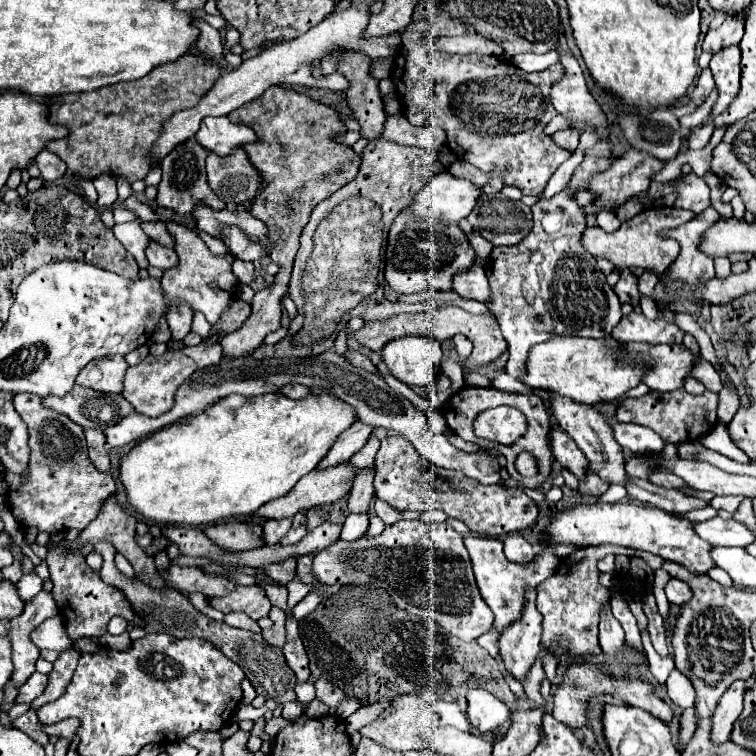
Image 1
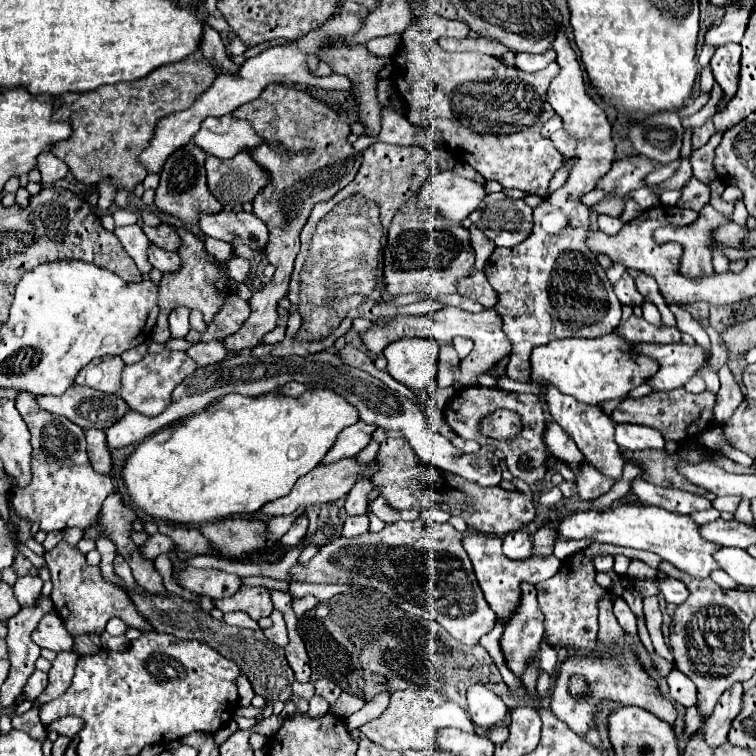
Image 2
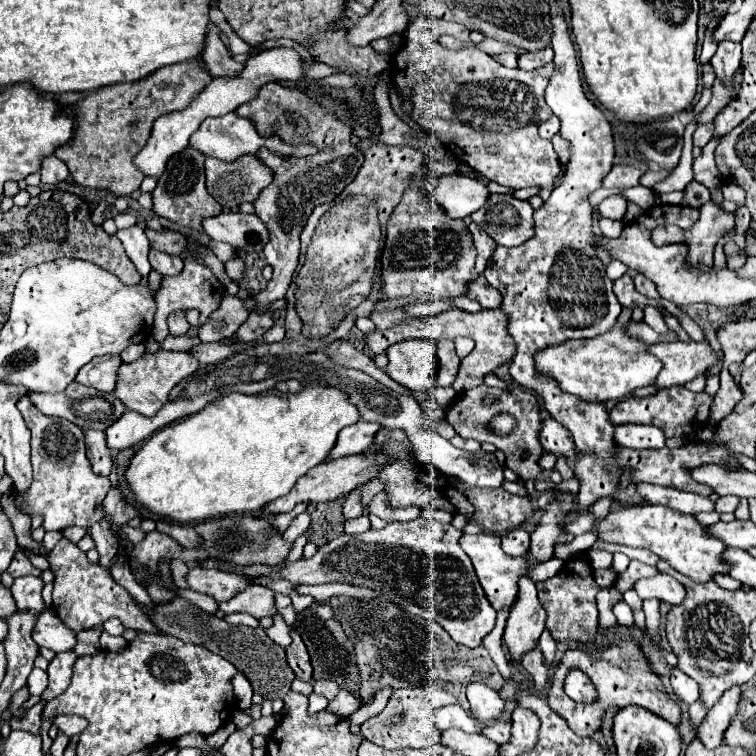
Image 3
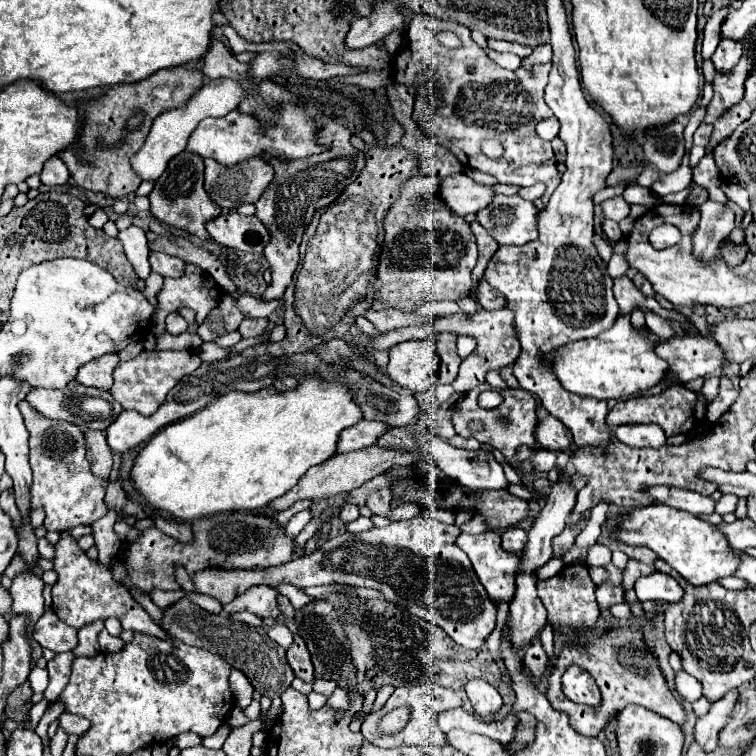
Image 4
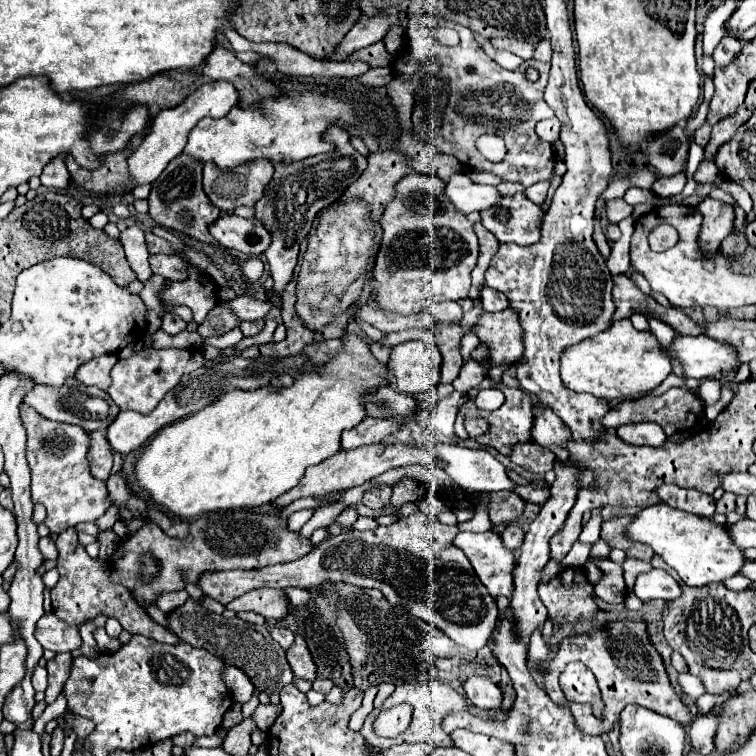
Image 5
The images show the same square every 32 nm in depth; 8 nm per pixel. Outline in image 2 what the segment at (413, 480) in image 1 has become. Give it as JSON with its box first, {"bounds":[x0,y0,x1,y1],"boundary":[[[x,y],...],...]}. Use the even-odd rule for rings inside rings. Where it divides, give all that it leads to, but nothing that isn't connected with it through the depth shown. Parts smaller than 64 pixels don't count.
{"bounds":[372,438,536,536],"boundary":[[[386,438],[380,444],[376,464],[378,472],[372,476],[372,482],[378,488],[378,494],[396,510],[440,508],[450,516],[460,516],[476,532],[490,536],[516,532],[528,526],[536,516],[534,502],[524,492],[512,492],[500,486],[480,486],[454,472],[432,468],[416,456],[406,438]]]}

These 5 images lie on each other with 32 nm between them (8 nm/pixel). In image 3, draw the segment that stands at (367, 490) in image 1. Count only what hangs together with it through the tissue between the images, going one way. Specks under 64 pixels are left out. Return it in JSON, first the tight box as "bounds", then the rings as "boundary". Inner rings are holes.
{"bounds":[344,484,366,518],"boundary":[[[364,484],[358,486],[358,488],[354,488],[354,490],[346,496],[346,502],[344,502],[344,516],[346,516],[346,518],[362,516],[364,508],[366,508],[366,506],[362,504],[362,488],[364,488]]]}

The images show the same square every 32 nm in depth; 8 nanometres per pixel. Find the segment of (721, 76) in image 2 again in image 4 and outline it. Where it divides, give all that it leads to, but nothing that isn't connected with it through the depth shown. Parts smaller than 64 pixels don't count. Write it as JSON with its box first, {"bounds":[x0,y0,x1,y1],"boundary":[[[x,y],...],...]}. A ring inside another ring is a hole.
{"bounds":[712,40,742,74],"boundary":[[[720,40],[712,62],[716,66],[718,74],[728,74],[732,72],[732,68],[740,62],[742,56],[742,42],[734,42],[734,40]]]}

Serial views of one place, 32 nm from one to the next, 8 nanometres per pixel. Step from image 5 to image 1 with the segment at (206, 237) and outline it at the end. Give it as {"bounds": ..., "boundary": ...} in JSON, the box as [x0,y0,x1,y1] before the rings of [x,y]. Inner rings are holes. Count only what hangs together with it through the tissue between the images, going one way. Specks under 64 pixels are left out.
{"bounds":[156,138,226,216],"boundary":[[[194,138],[186,140],[184,144],[178,144],[162,162],[162,180],[158,184],[158,198],[156,202],[160,206],[166,206],[166,208],[172,208],[174,212],[178,214],[184,214],[184,216],[190,216],[192,208],[196,202],[204,200],[206,204],[212,204],[212,208],[224,208],[226,202],[220,200],[212,188],[208,186],[206,182],[206,170],[204,170],[204,160],[208,156],[208,150],[204,150],[204,146],[200,146]]]}

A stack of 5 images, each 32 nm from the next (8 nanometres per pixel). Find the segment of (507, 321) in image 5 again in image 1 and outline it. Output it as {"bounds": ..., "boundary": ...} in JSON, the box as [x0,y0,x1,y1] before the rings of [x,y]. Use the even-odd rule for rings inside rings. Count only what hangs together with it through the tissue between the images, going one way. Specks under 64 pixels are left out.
{"bounds":[352,306,506,374],"boundary":[[[448,306],[444,310],[432,310],[432,312],[422,312],[422,314],[398,314],[386,320],[370,320],[366,322],[360,330],[352,332],[352,336],[364,344],[370,346],[372,350],[380,350],[386,342],[400,338],[400,336],[428,336],[428,338],[452,338],[454,334],[464,334],[472,344],[474,350],[470,357],[463,364],[463,374],[468,374],[474,366],[482,366],[494,358],[498,358],[506,348],[506,340],[500,336],[500,328],[496,324],[494,314],[482,314],[482,316],[474,316],[470,312],[460,310],[458,306]]]}

